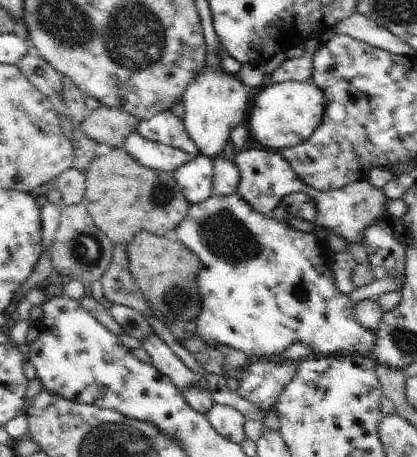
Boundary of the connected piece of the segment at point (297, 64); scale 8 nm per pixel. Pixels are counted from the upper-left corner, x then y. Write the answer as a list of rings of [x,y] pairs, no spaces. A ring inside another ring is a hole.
[[[311,38],[306,40],[305,53],[301,58],[285,59],[285,62],[271,72],[271,76],[267,79],[266,83],[274,85],[283,81],[299,81],[307,82],[311,79],[313,74],[313,54],[321,45],[319,38]]]

